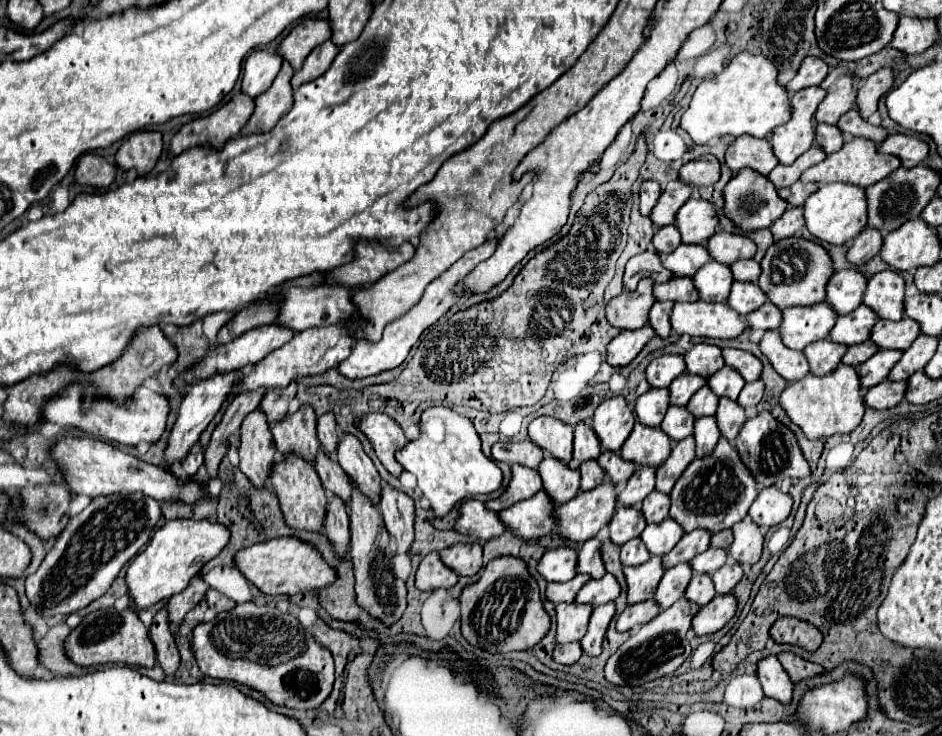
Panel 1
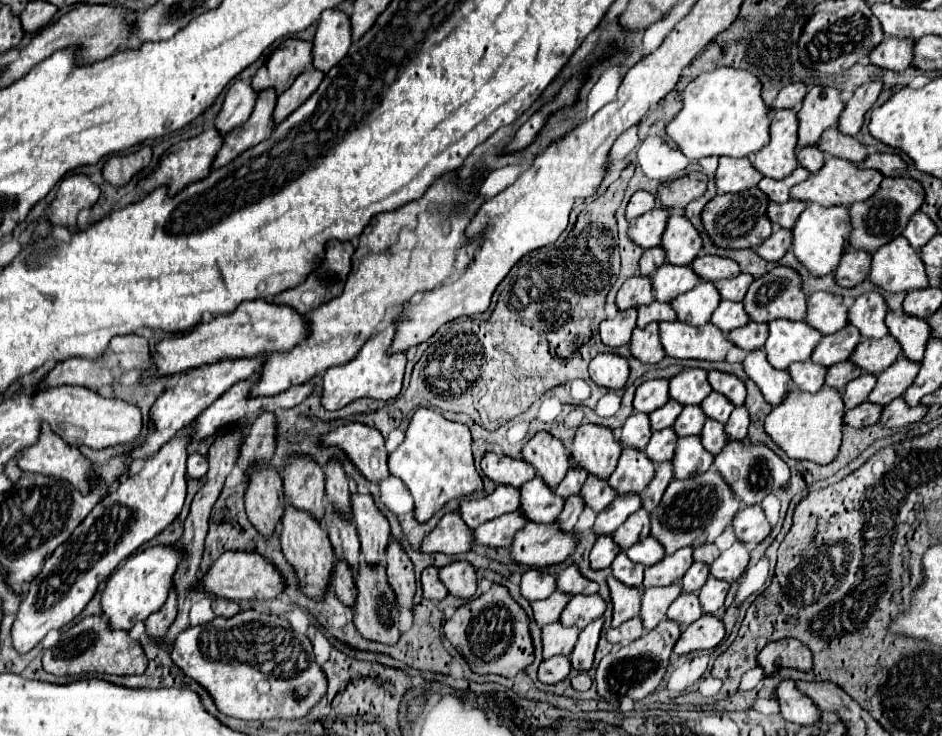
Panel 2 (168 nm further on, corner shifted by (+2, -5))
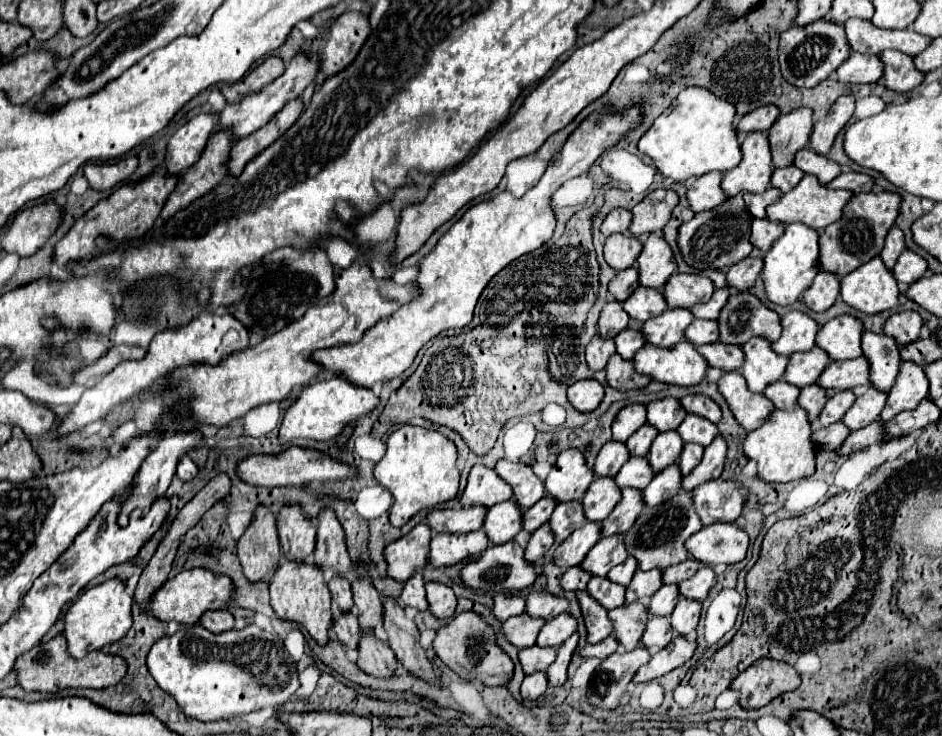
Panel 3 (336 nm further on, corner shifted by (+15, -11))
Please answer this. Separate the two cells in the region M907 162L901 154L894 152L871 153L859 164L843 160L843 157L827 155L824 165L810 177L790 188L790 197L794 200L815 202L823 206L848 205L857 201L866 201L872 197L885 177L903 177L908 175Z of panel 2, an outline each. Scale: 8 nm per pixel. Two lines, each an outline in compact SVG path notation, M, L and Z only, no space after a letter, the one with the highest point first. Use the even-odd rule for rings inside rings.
M894 152L871 153L866 160L859 163L860 168L876 169L885 177L903 177L908 175L907 162L902 159L901 154Z
M827 155L820 170L810 174L806 181L790 188L790 197L794 200L815 202L815 204L823 206L851 206L857 201L866 201L866 199L872 197L884 178L885 176L876 169L863 169L857 163L843 160L843 157Z

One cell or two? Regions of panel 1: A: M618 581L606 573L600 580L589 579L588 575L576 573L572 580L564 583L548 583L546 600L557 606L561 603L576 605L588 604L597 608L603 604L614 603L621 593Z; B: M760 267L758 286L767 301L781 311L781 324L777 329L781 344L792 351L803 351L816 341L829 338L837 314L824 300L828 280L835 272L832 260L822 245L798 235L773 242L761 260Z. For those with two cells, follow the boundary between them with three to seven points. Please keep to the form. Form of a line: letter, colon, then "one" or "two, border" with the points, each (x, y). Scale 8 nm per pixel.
A: two, border (588, 578), (575, 594), (573, 603)
B: two, border (823, 302), (813, 303), (810, 306), (790, 306), (781, 311)

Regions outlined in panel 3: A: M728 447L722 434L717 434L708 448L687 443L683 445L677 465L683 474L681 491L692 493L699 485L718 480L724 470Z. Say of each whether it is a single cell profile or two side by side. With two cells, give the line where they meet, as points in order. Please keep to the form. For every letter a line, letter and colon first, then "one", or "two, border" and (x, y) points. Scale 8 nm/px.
A: two, border (704, 448), (702, 459), (684, 475)

